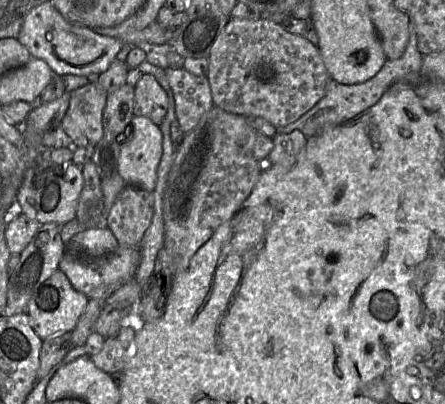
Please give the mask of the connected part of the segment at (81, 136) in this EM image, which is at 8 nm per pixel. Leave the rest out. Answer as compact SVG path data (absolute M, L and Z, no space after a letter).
M95 80L69 92L70 103L60 126L72 140L73 147L96 147L103 138L103 112L106 105L107 92Z

